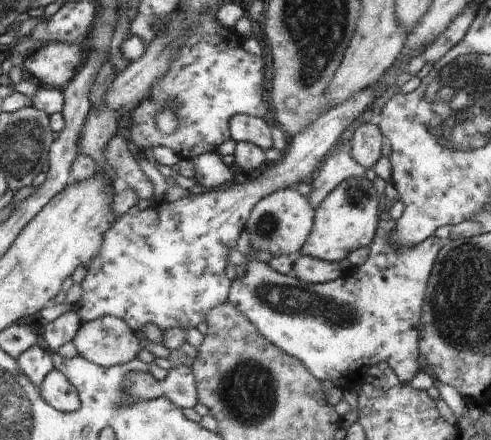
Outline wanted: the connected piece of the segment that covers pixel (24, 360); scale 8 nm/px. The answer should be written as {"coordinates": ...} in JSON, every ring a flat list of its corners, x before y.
{"coordinates":[[42,343,31,346,17,358,20,370,30,379,38,389,44,377,55,368,52,352]]}

